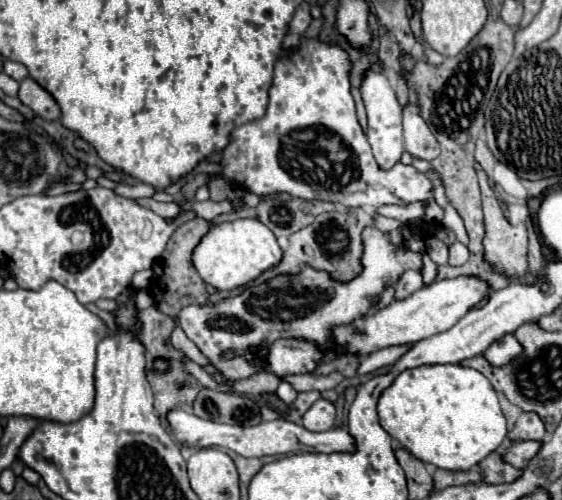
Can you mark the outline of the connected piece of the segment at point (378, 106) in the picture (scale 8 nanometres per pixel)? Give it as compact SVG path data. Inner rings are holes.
M375 66L373 70L369 70L365 74L365 80L361 84L361 96L367 108L367 116L369 116L369 128L367 128L367 140L373 148L373 156L379 164L379 168L383 170L391 170L403 154L403 134L401 134L401 106L395 98L395 92L391 90L391 84L387 80L387 76L379 70L379 66Z

